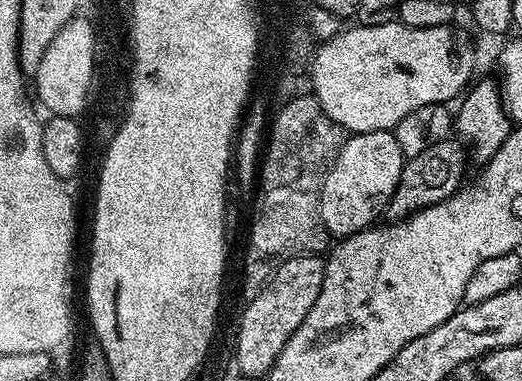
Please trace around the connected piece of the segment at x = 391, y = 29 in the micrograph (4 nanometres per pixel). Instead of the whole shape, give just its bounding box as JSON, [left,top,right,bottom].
[311,21,474,135]

